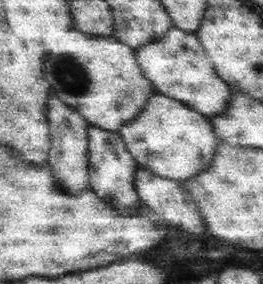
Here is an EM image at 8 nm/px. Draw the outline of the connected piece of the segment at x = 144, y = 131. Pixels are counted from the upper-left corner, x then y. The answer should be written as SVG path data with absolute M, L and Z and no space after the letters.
M162 93L150 98L146 109L135 122L120 128L129 152L142 167L151 169L160 177L186 181L205 172L214 161L222 139L209 117L186 102Z

